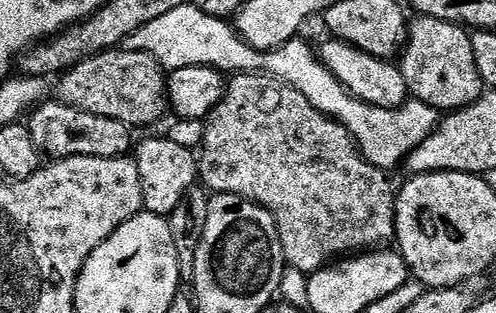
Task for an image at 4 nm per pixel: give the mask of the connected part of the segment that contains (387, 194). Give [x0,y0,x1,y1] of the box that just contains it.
[198,72,396,274]

